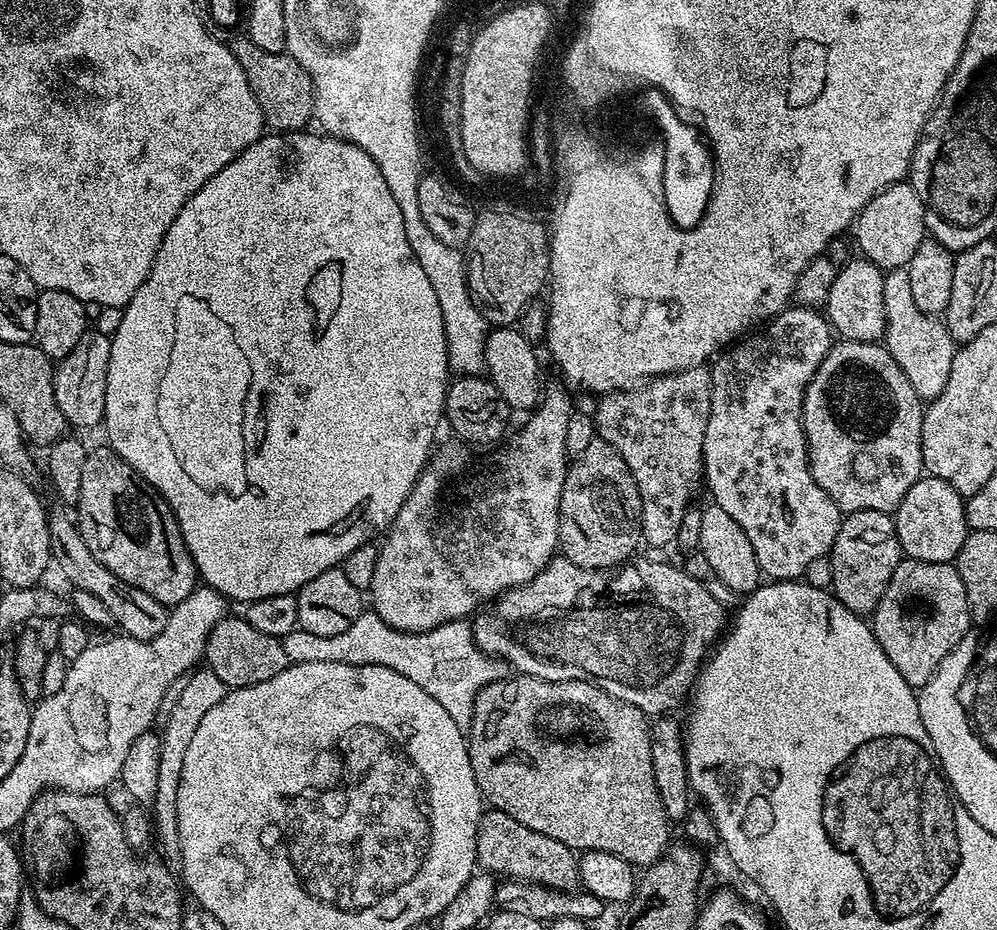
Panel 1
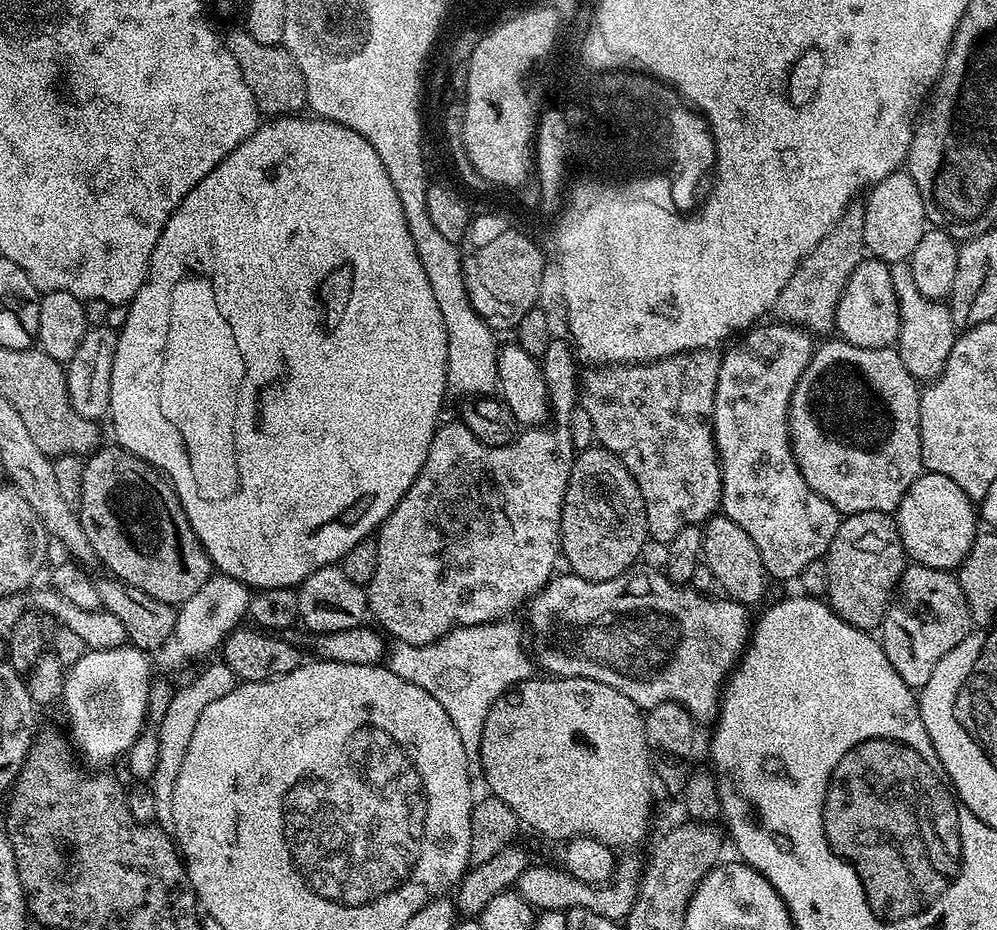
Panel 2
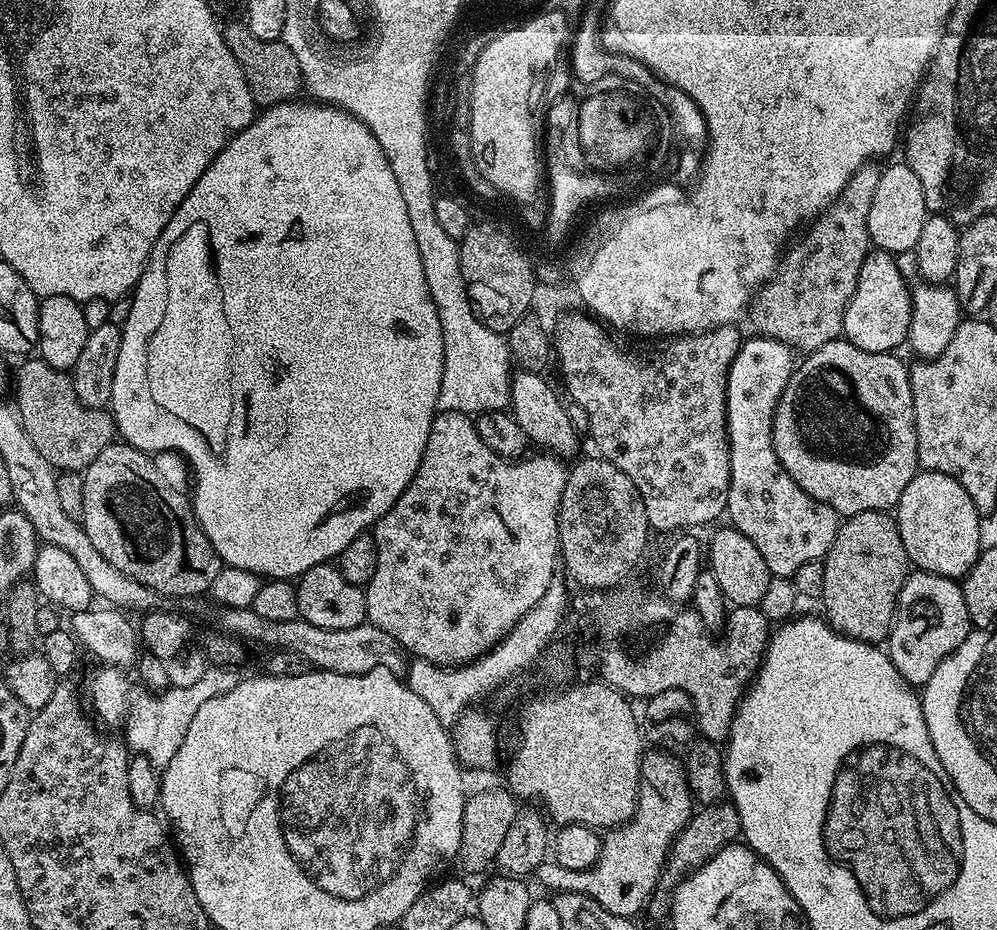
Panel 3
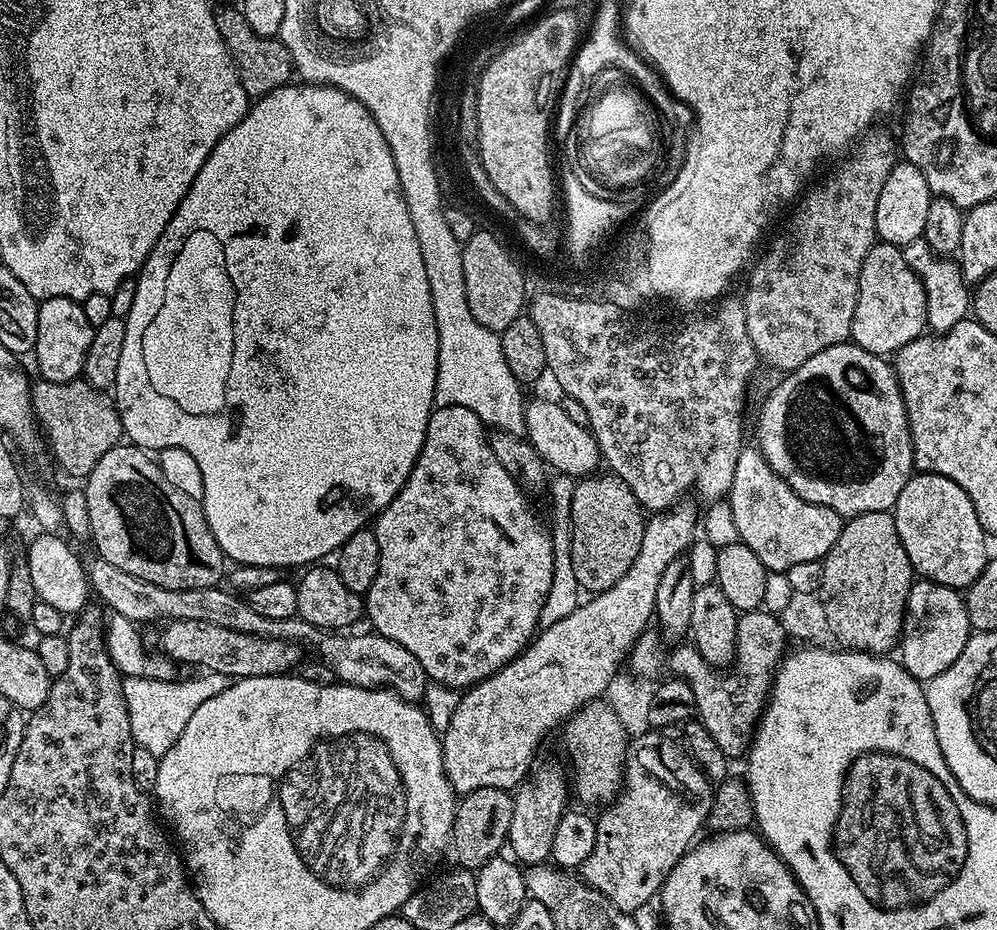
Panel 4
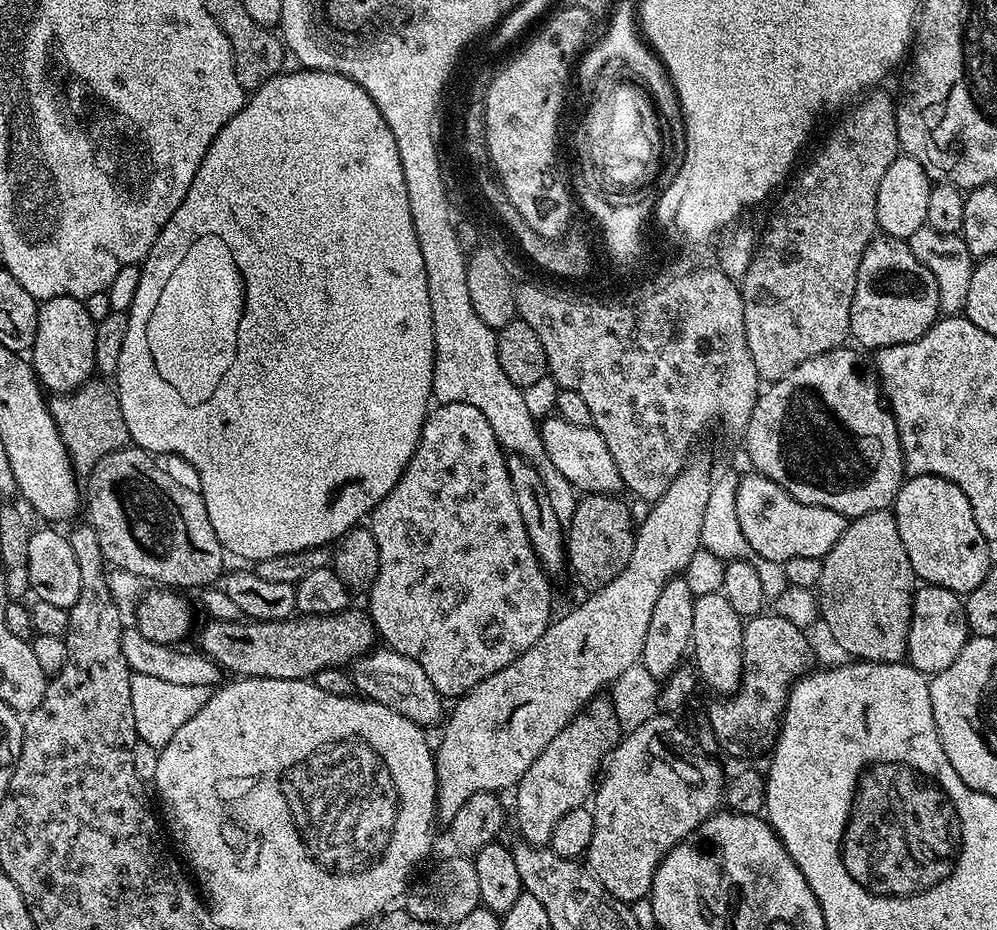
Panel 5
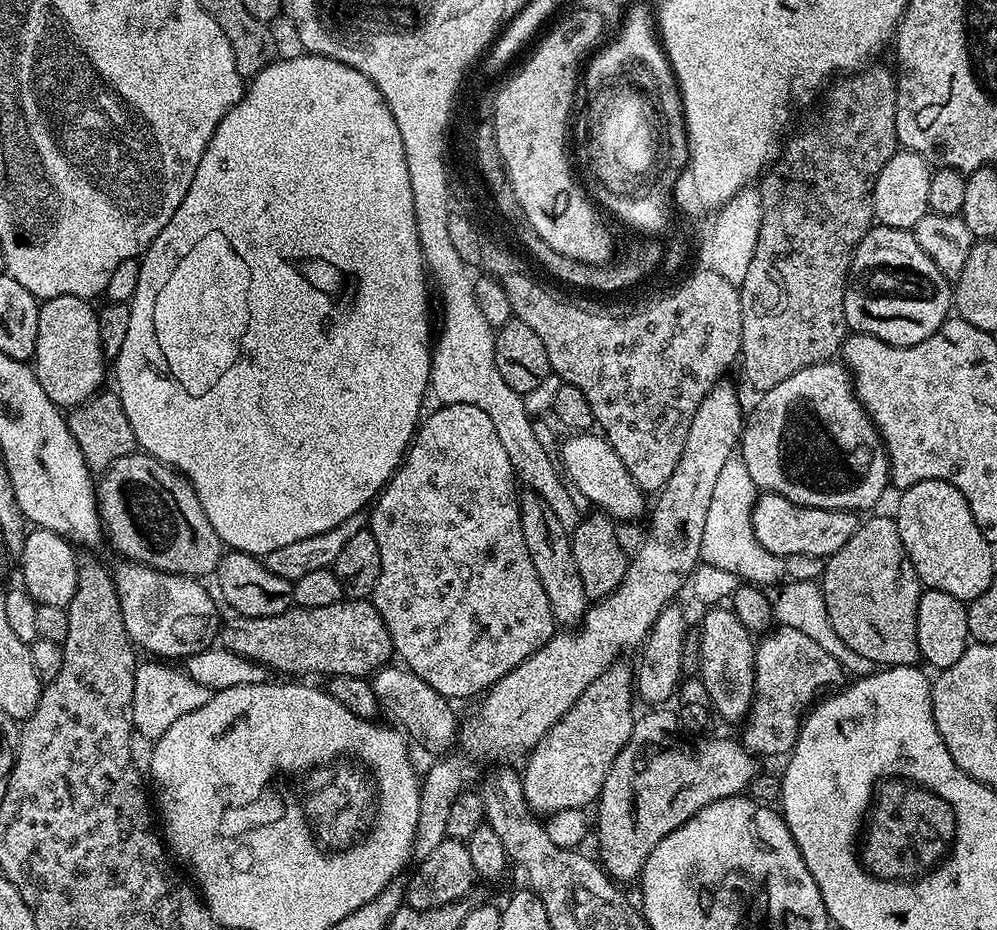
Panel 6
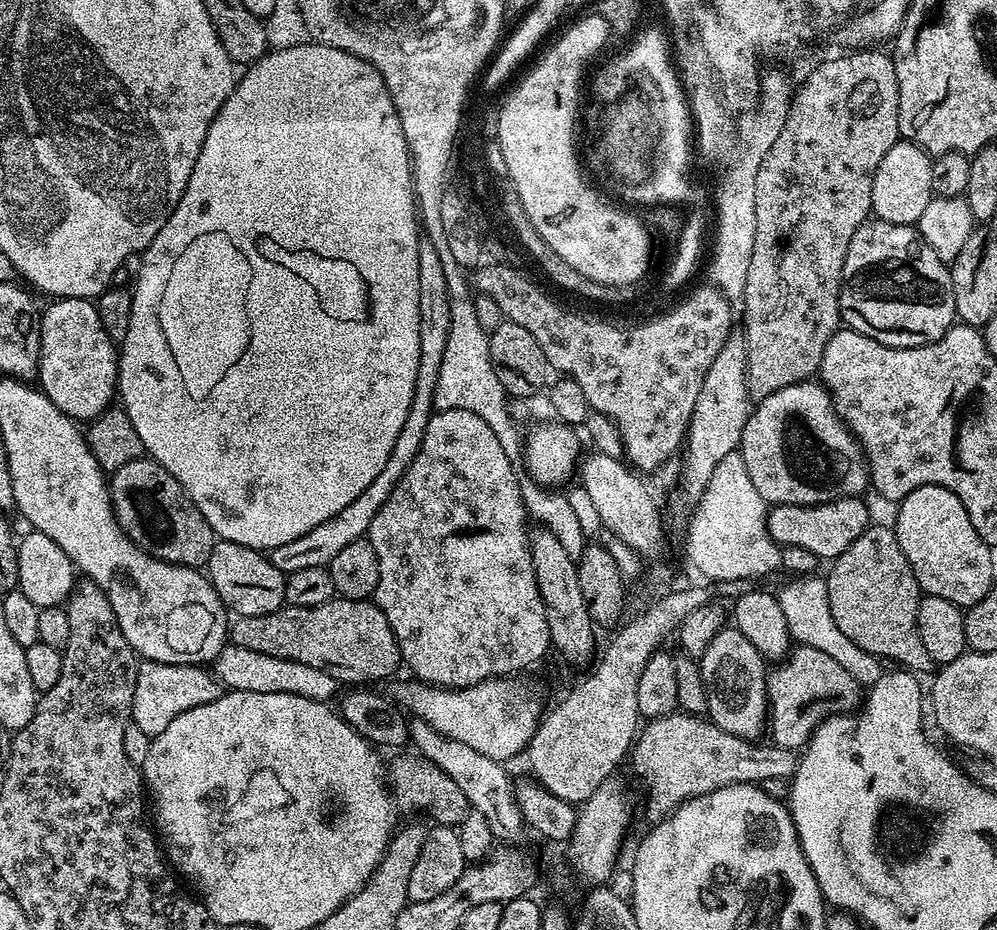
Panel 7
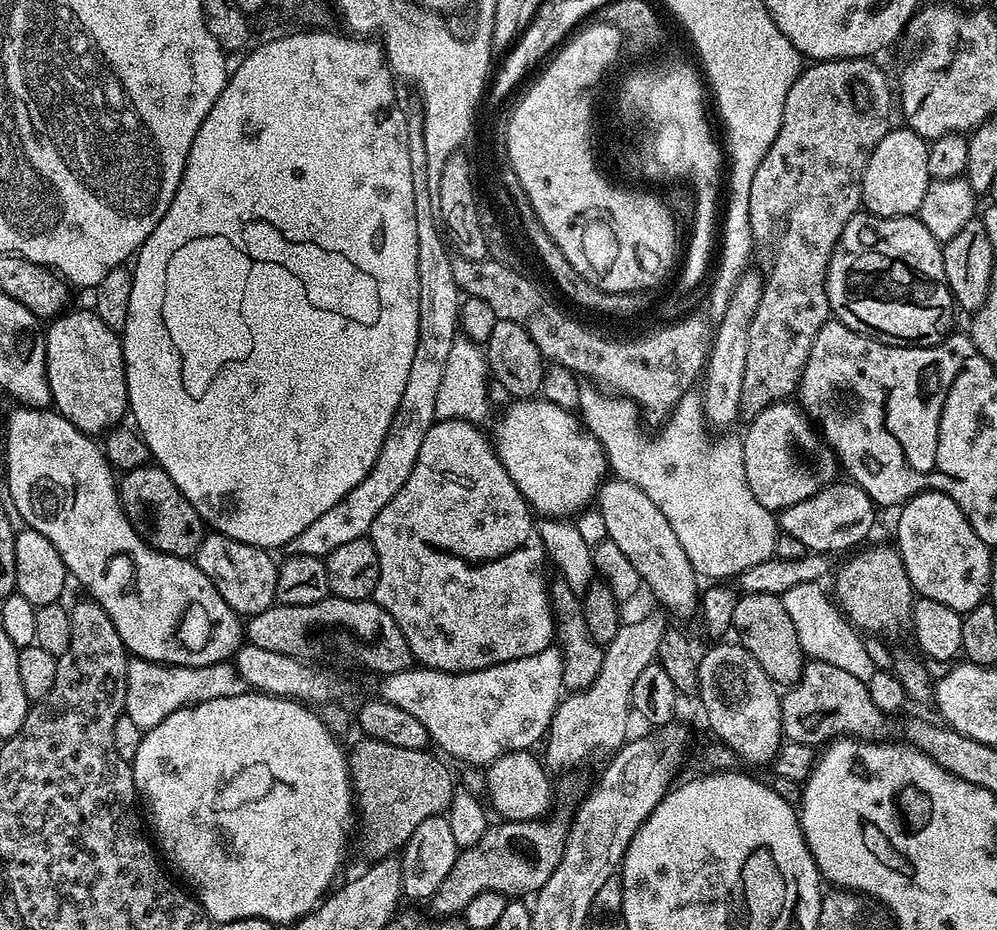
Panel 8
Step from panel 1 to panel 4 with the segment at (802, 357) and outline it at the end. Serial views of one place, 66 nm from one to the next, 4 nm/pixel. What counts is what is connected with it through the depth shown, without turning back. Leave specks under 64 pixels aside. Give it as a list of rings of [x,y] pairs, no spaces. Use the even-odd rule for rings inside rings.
[[[755,446],[741,448],[726,502],[734,514],[739,542],[750,546],[750,550],[758,554],[758,562],[762,562],[769,573],[787,573],[790,566],[795,566],[797,562],[822,561],[834,542],[838,541],[845,525],[834,510],[798,498],[798,494],[794,494],[794,490],[790,490],[790,486],[786,486],[774,470],[770,470],[770,462],[766,462]]]

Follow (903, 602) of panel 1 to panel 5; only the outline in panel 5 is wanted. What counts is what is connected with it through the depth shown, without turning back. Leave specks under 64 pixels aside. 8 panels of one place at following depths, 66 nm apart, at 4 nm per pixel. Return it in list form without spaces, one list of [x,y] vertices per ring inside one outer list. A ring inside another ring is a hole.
[[[924,584],[915,589],[912,617],[909,619],[907,663],[925,674],[946,670],[954,658],[962,654],[970,638],[964,601],[959,595],[942,586]]]

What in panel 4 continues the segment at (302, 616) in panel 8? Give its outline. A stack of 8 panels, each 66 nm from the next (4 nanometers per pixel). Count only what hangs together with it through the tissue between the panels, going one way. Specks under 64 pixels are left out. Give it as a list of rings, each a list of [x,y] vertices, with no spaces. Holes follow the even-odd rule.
[[[170,620],[163,627],[159,647],[173,662],[181,665],[197,664],[200,670],[226,674],[236,680],[255,676],[282,676],[291,673],[302,660],[301,645],[291,640],[242,634],[239,630],[229,630],[227,626],[214,626],[214,622]]]

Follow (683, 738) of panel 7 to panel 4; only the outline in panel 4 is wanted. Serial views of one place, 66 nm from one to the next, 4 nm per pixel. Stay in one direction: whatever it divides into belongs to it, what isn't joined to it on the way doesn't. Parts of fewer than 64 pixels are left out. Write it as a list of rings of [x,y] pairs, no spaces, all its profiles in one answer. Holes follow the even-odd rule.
[[[649,730],[629,743],[620,795],[601,811],[604,812],[601,816],[595,817],[594,851],[578,869],[580,879],[610,898],[610,902],[614,902],[618,910],[629,914],[636,914],[639,908],[644,908],[651,900],[653,903],[657,899],[670,870],[674,870],[685,852],[693,847],[694,841],[701,835],[700,828],[702,830],[705,827],[705,820],[710,814],[713,782],[704,775],[683,747],[672,748],[671,738],[663,734],[665,733],[660,730]]]

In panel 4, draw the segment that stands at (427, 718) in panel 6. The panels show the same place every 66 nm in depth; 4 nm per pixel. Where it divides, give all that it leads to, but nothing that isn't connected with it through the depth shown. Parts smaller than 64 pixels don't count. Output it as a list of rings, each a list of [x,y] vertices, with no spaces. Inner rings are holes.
[[[367,630],[361,636],[344,634],[324,634],[317,642],[319,659],[332,668],[337,681],[359,688],[387,688],[396,692],[404,700],[420,702],[424,699],[424,690],[430,681],[422,670],[422,662],[406,650],[406,646],[398,646],[385,636],[376,635],[375,631]]]

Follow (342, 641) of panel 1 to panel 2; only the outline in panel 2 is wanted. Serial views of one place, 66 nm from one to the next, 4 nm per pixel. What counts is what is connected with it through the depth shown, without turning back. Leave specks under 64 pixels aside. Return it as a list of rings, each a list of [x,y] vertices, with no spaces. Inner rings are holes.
[[[499,623],[479,624],[469,628],[457,626],[432,644],[393,643],[386,656],[386,666],[391,672],[398,674],[398,678],[406,678],[406,682],[414,682],[414,686],[422,686],[422,690],[426,690],[426,694],[430,694],[430,698],[436,699],[442,705],[442,710],[450,714],[450,722],[454,722],[454,730],[458,730],[458,738],[462,738],[462,746],[469,758],[480,755],[482,726],[486,722],[490,706],[494,706],[503,692],[510,691],[517,684],[531,680],[534,676],[534,660],[526,647],[525,629],[500,627],[504,626]]]

